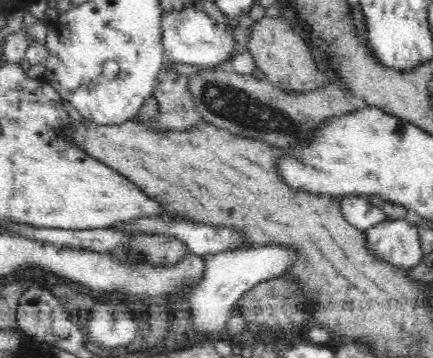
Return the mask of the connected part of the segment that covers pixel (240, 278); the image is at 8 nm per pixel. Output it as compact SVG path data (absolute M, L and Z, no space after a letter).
M279 244L264 245L202 256L205 273L199 285L192 289L188 300L192 326L196 334L201 334L208 340L213 337L222 337L224 326L228 318L237 312L237 302L244 293L255 284L284 275L291 264L297 261L298 255L292 249L286 249Z

